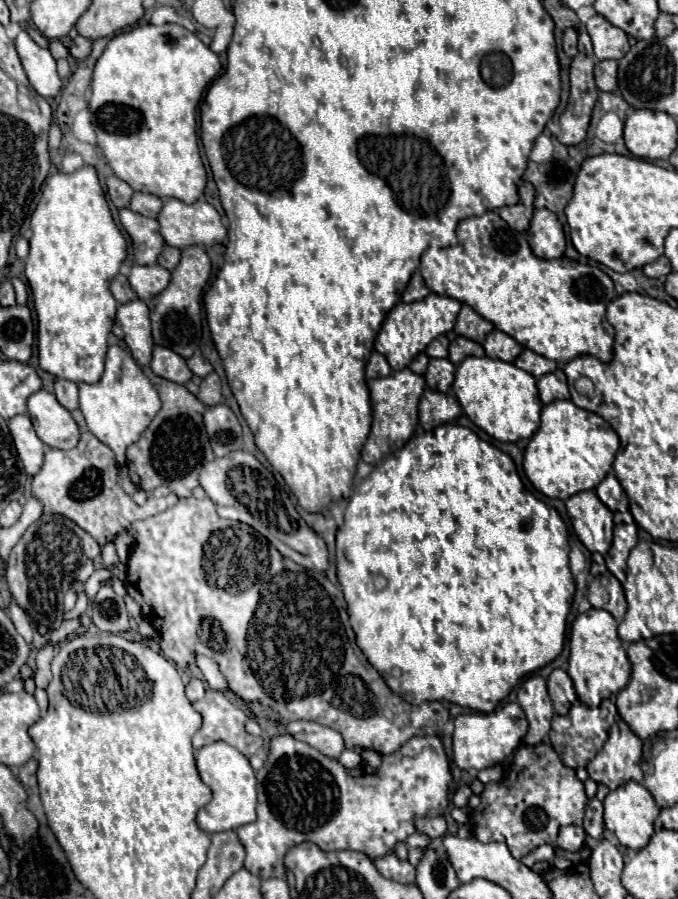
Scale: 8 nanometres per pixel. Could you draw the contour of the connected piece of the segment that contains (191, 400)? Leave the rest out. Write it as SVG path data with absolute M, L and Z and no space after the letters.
M142 367L142 371L158 389L162 399L162 409L146 427L146 431L140 435L140 439L132 443L126 451L130 479L134 481L136 487L142 487L146 493L166 483L178 497L190 497L192 489L198 485L198 473L202 465L214 459L202 421L206 407L184 385L154 375L150 367Z

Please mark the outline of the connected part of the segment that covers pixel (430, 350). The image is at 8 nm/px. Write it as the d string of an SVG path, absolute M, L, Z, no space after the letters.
M442 335L442 337L436 337L428 347L426 347L426 353L428 357L446 357L448 355L448 337Z

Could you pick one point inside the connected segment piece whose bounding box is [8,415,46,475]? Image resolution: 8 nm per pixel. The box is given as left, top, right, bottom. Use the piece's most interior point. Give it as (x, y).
(31, 450)

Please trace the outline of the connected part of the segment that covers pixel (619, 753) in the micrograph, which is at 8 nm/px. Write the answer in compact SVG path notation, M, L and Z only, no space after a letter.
M618 719L604 747L598 755L586 765L590 779L606 785L608 789L616 789L626 781L642 781L640 757L642 757L642 741L630 731L630 727Z

